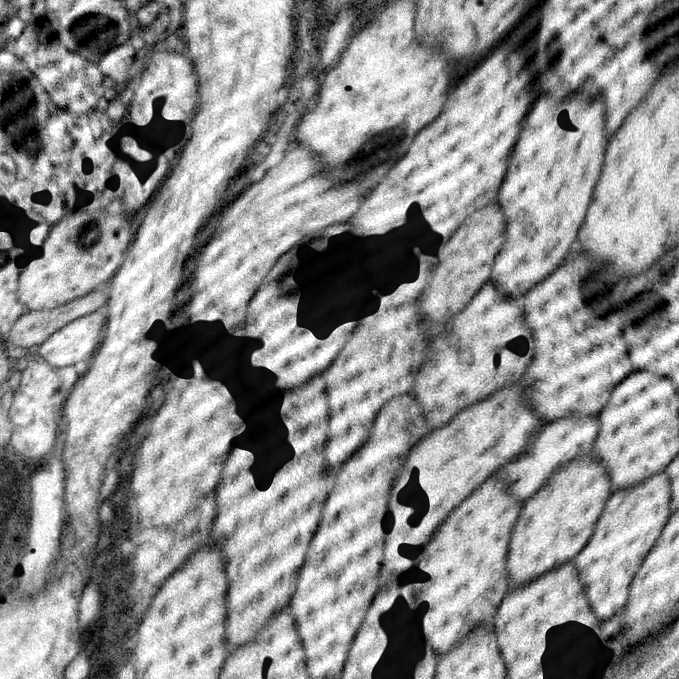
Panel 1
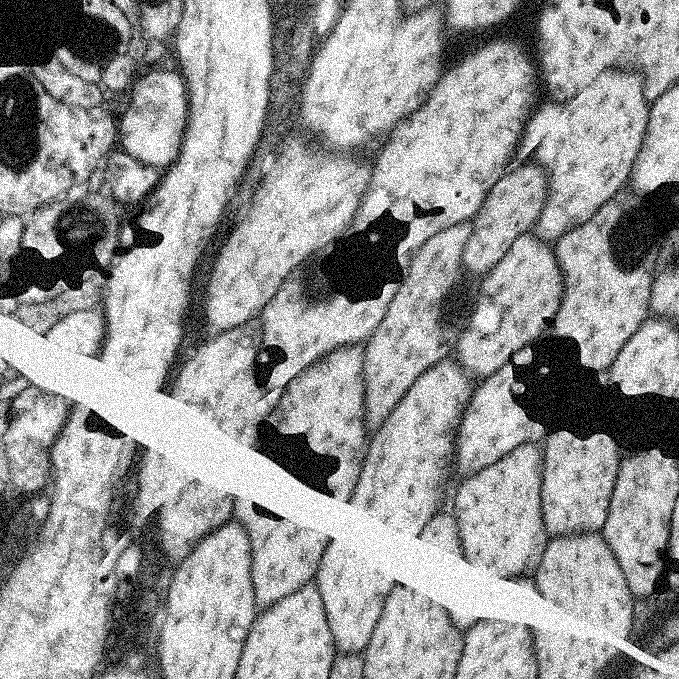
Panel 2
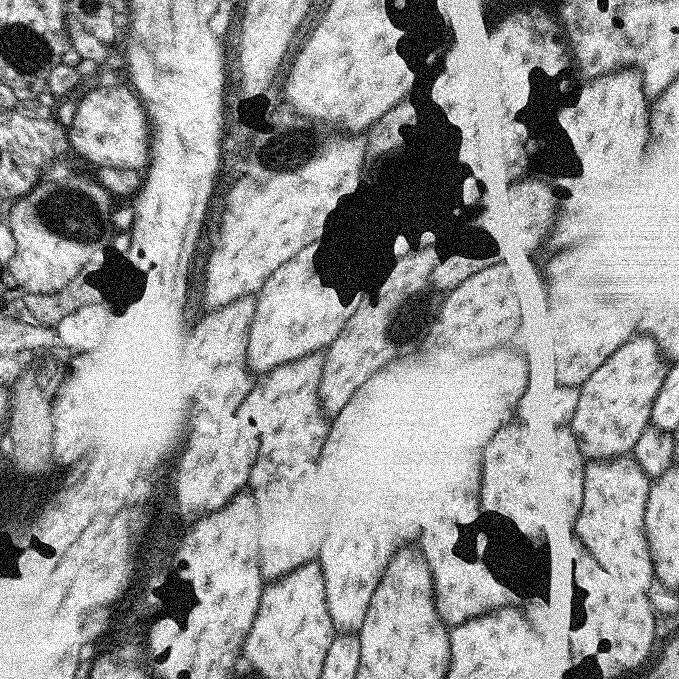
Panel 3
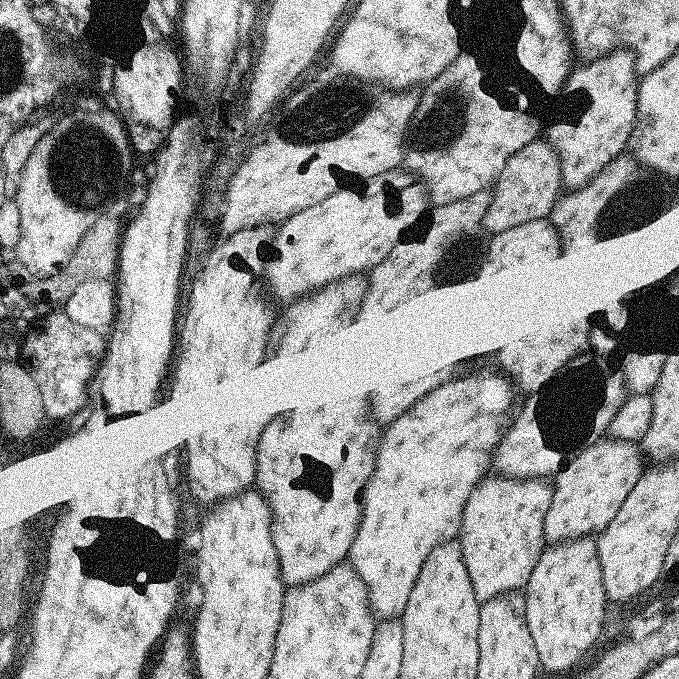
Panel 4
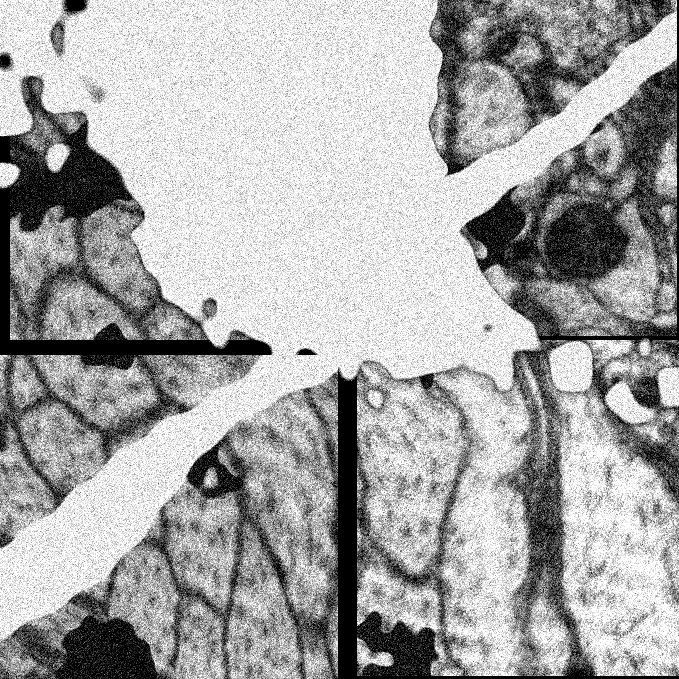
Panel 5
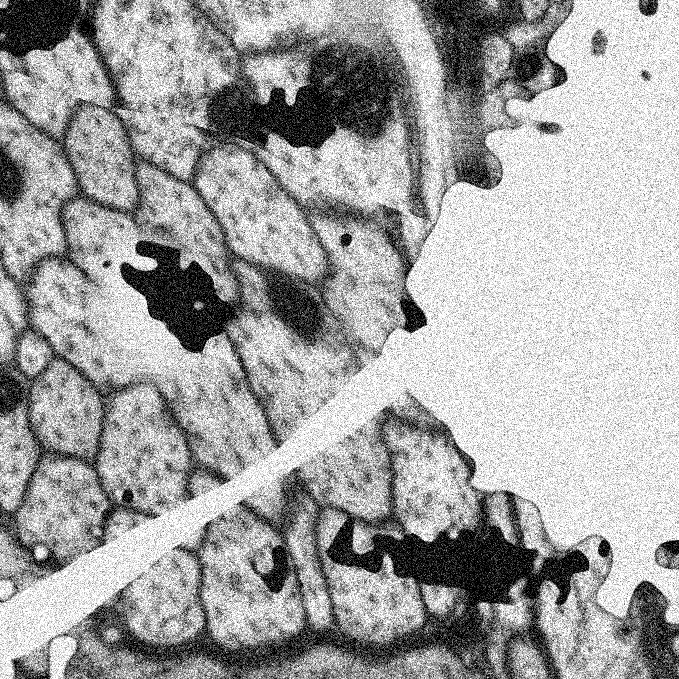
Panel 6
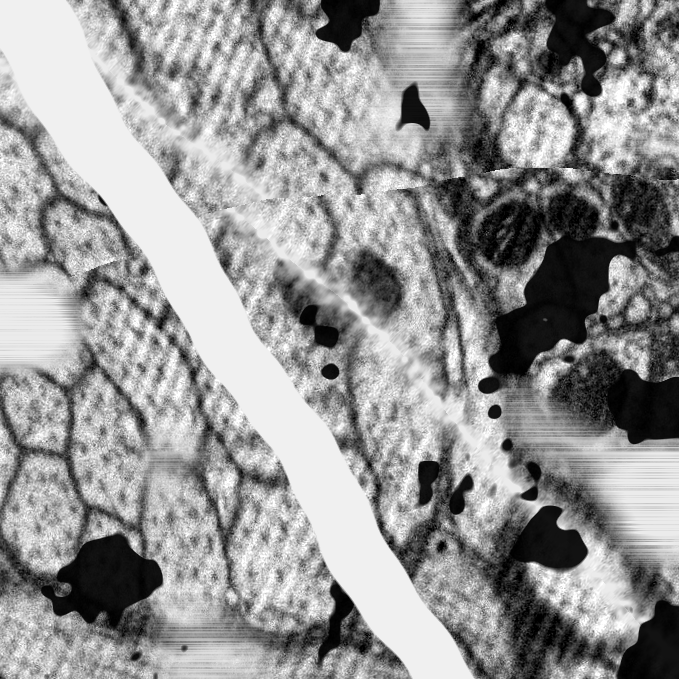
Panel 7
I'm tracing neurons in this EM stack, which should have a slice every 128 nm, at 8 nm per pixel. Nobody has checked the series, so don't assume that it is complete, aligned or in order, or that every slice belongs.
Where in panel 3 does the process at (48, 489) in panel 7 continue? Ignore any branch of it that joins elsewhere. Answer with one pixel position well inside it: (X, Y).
(601, 607)

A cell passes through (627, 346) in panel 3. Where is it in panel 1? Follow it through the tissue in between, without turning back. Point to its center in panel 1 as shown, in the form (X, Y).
(641, 438)

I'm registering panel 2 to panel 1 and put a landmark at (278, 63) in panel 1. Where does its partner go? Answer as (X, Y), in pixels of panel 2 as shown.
(256, 77)

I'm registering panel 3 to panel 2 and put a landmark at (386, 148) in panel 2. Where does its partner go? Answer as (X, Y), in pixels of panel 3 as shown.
(365, 159)

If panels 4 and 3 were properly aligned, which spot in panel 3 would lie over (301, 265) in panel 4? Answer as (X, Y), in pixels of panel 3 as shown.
(289, 320)

